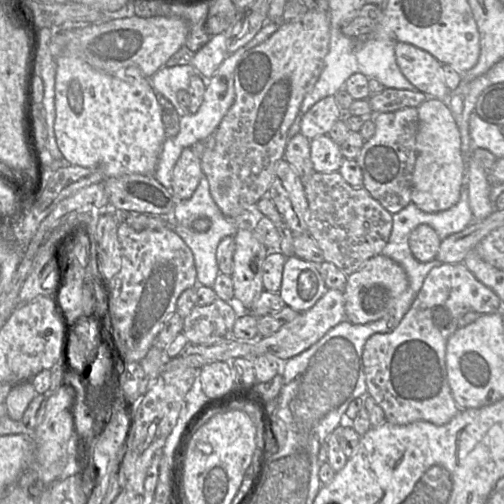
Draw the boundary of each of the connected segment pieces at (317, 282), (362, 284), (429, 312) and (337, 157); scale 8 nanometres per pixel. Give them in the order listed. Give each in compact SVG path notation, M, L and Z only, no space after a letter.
M297 256L287 257L279 294L297 312L310 309L327 290L319 265Z
M383 254L370 258L360 269L347 276L344 288L346 319L353 324L366 324L385 317L407 287L407 275L397 262Z
M443 263L427 274L399 325L389 333L375 333L368 338L362 353L367 392L382 408L389 423L406 425L427 421L441 426L449 423L461 411L448 383L445 355L449 337L459 328L459 319L468 312L502 312L502 303L496 293L480 282L463 263Z
M328 135L317 136L310 141L310 157L315 172L338 172L344 159L340 145Z

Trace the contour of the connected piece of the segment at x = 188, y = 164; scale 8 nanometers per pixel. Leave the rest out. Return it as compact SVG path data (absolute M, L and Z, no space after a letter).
M191 147L185 148L173 170L172 196L185 200L191 198L203 175L201 159Z

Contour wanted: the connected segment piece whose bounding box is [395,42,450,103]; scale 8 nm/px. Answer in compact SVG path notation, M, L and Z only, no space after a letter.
M412 44L395 45L396 63L406 79L425 93L446 103L450 90L444 81L442 64L430 53Z

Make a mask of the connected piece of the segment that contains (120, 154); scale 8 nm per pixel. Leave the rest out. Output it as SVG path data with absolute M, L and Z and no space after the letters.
M61 55L56 59L54 134L59 151L62 153L67 164L83 167L98 167L103 171L106 178L118 177L126 174L153 175L166 140L158 94L151 86L151 79L142 78L136 79L136 81L127 82L119 79L115 75L94 69L76 55Z

